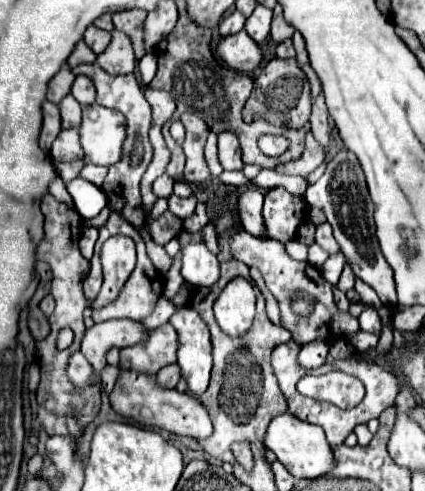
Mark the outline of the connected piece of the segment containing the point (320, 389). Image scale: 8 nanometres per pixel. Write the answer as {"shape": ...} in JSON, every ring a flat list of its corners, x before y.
{"shape":[[333,370,320,376,306,374,298,382,298,392,314,398,314,400,328,400,338,408,354,408,362,400,364,386,360,380,352,378,339,370]]}

